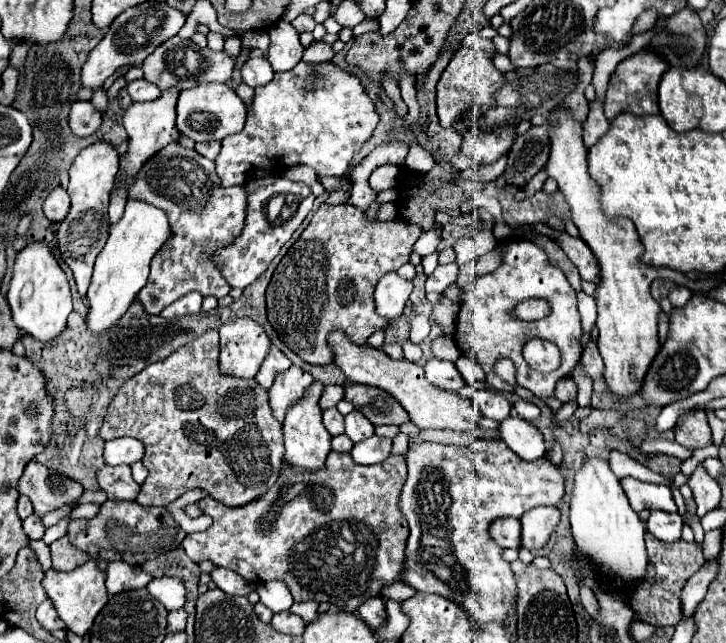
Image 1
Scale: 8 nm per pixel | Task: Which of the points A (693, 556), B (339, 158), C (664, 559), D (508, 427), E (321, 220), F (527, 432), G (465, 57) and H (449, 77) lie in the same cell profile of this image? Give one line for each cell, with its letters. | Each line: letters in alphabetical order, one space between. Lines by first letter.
A C
B
D F
E
G H

